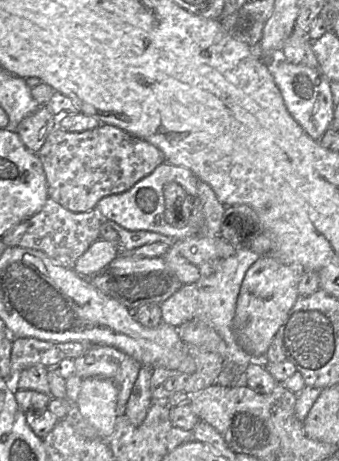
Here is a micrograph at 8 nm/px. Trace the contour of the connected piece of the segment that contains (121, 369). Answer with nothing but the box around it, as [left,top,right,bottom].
[74,345,141,416]

